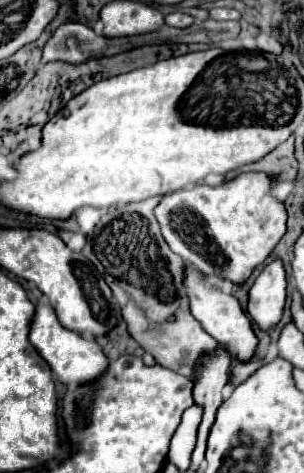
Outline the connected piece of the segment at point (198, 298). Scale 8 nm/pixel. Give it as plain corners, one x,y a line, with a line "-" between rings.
184,264
184,286
190,298
190,312
202,324
202,328
232,356
236,356
238,362
248,362
254,356
258,340
248,316
240,308
240,302
232,294
224,294
220,288
206,284
204,274
198,270
192,270
190,264

